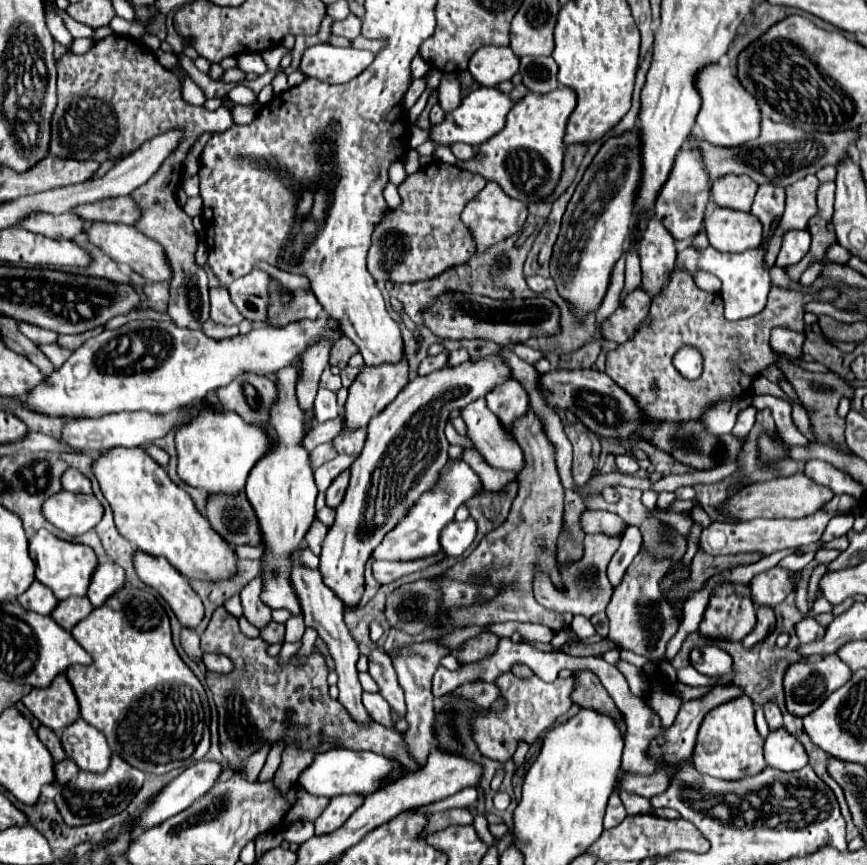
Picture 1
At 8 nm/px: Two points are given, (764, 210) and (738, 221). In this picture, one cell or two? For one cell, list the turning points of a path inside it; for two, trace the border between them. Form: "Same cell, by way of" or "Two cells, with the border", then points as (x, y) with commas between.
Two cells, with the border (750, 212), (752, 215), (755, 215), (756, 219), (759, 219), (760, 223), (763, 225), (764, 237)

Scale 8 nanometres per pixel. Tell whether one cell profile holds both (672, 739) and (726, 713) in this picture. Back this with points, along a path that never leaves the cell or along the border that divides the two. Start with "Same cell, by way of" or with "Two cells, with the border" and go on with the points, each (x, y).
Two cells, with the border (691, 760), (696, 746), (696, 739), (705, 716), (711, 710), (717, 708), (717, 706), (730, 702), (744, 693)

